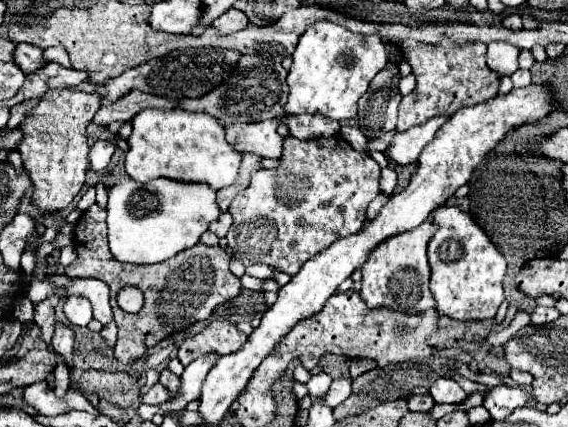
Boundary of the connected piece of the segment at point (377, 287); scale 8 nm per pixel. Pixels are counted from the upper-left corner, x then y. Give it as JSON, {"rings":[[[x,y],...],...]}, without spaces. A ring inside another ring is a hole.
{"rings":[[[427,217],[419,227],[405,231],[401,235],[393,235],[391,239],[385,239],[385,243],[379,243],[369,253],[367,261],[363,263],[363,281],[361,281],[361,297],[369,307],[395,307],[401,311],[427,311],[435,307],[433,293],[429,289],[429,261],[427,261],[427,243],[433,237],[433,223],[431,217]]]}

